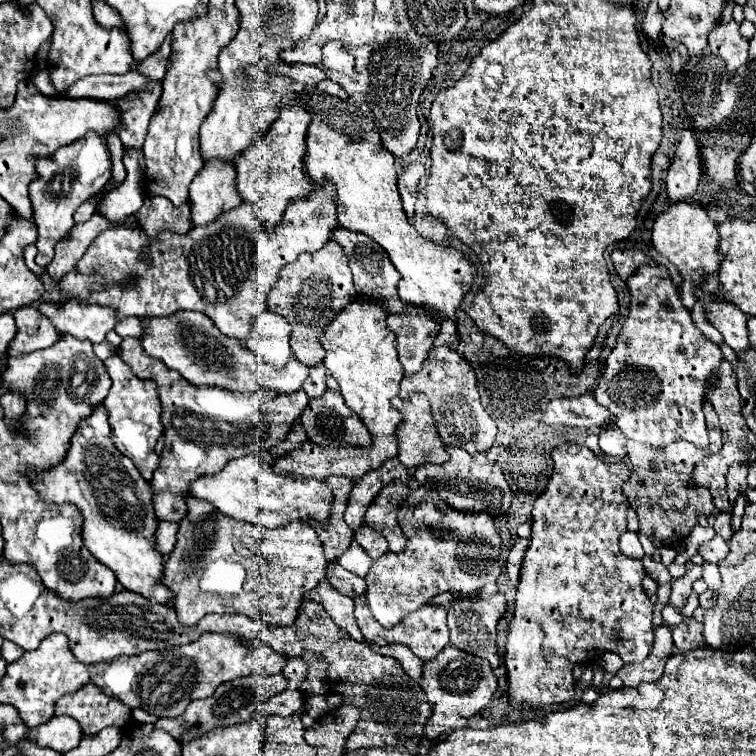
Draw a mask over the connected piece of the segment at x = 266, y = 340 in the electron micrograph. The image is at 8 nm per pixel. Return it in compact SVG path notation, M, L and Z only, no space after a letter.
M264 311L254 321L248 347L268 365L284 369L292 359L290 335L292 325L288 323L288 319L282 319L282 315L276 315L272 311Z

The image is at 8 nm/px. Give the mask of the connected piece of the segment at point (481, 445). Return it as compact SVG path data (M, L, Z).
M450 347L430 349L422 369L412 377L404 377L400 383L402 399L412 397L414 393L424 393L428 397L432 405L432 417L440 431L440 439L446 447L460 447L468 451L470 455L484 453L492 447L494 437L498 433L496 423L492 421L492 417L484 411L480 403L472 367L456 351L452 351Z

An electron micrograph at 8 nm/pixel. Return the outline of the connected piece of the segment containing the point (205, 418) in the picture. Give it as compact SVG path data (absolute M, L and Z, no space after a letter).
M134 337L122 341L118 355L140 379L152 379L158 385L166 445L160 457L160 467L150 479L150 487L154 493L154 513L164 521L180 521L186 515L184 495L188 495L188 481L194 481L200 475L218 473L230 459L262 451L266 453L288 435L310 401L302 389L290 395L280 395L264 389L238 393L224 387L192 387L178 371L168 371L160 359L152 359Z

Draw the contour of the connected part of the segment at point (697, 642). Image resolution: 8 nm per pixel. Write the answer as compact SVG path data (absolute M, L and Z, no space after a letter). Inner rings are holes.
M694 617L684 619L674 631L674 645L680 651L692 651L698 647L704 647L704 637L702 637L702 623L696 621Z

